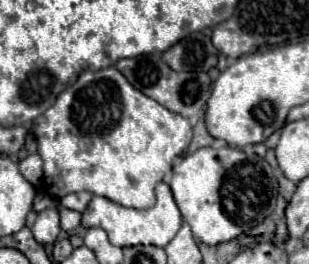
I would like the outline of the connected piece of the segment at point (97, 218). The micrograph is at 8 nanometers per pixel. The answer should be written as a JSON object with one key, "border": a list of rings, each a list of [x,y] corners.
{"border":[[[167,183],[157,185],[157,203],[151,209],[127,209],[119,203],[113,203],[105,197],[93,197],[87,209],[83,211],[81,225],[85,229],[89,227],[101,227],[107,231],[109,241],[117,247],[129,247],[129,245],[159,245],[165,247],[177,233],[177,229],[183,225],[179,207],[173,199],[173,193]]]}

